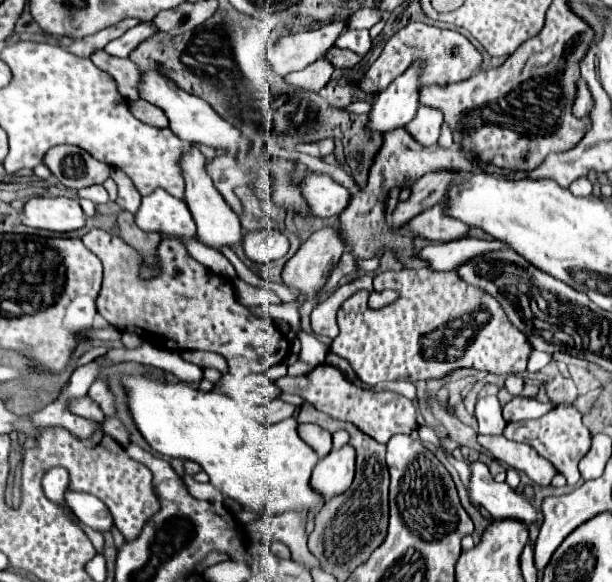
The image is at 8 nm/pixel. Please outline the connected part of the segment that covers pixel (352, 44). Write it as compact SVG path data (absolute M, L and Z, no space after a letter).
M350 29L348 33L340 35L340 41L336 41L336 45L340 49L350 49L350 51L364 57L368 53L368 49L370 49L370 35L368 35L366 29L362 29L362 31L352 31Z

